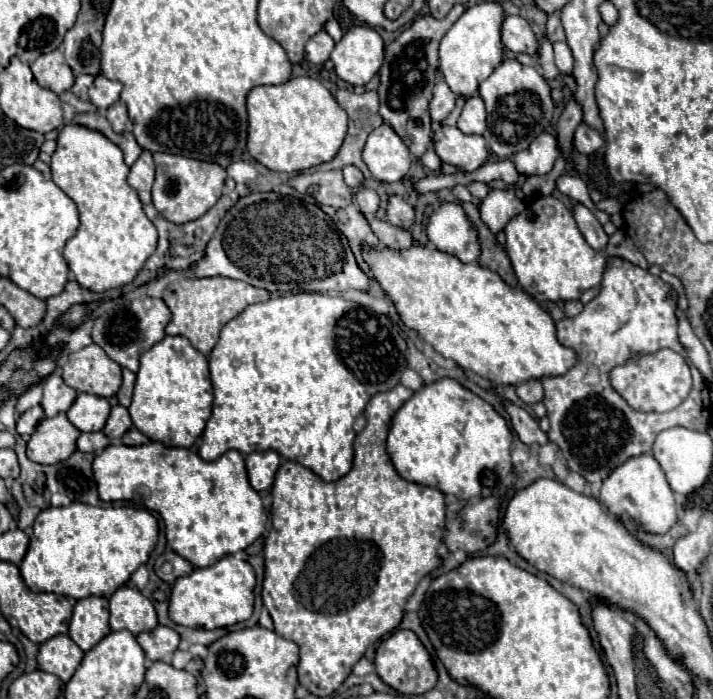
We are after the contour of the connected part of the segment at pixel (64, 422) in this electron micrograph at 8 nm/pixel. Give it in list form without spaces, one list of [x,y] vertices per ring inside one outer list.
[[[64,412],[56,414],[54,418],[44,418],[38,424],[38,428],[32,434],[32,438],[28,440],[28,458],[36,460],[38,464],[58,464],[58,462],[66,460],[76,450],[78,436],[80,436],[80,430],[70,424],[70,420],[66,418]]]

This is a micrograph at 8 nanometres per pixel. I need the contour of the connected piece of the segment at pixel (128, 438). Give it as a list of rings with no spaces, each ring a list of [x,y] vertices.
[[[130,428],[122,436],[122,444],[126,444],[126,446],[140,446],[140,444],[146,444],[146,442],[148,442],[148,438],[142,432],[138,432],[136,428]]]

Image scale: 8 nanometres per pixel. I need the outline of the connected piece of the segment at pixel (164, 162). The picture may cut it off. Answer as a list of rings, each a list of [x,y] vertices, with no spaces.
[[[162,152],[154,154],[154,164],[156,164],[156,182],[152,188],[152,202],[156,210],[174,224],[186,224],[190,220],[204,216],[222,196],[226,168],[222,168],[220,164]]]

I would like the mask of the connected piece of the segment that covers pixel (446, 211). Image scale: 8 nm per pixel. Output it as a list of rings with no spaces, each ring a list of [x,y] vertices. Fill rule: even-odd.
[[[442,202],[430,214],[426,234],[436,248],[458,256],[462,262],[476,262],[480,256],[478,232],[458,202]]]

